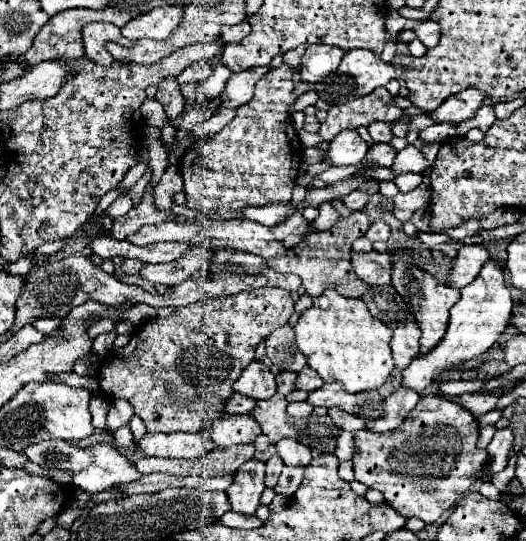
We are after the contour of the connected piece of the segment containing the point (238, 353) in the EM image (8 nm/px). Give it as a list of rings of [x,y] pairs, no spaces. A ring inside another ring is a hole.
[[[257,288],[227,298],[209,298],[179,308],[167,318],[151,318],[143,322],[127,346],[115,348],[103,366],[103,394],[109,400],[127,400],[135,414],[145,422],[147,432],[199,432],[203,422],[223,418],[225,402],[233,394],[233,382],[245,366],[255,360],[257,344],[279,326],[285,326],[293,314],[293,300],[283,288]]]

